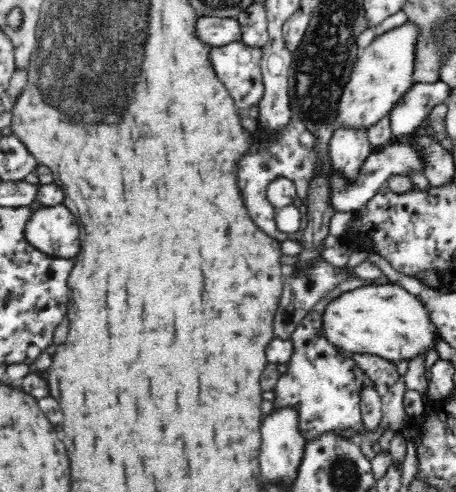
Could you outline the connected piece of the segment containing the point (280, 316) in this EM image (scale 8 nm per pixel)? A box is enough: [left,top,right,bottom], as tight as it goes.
[273,257,357,340]

